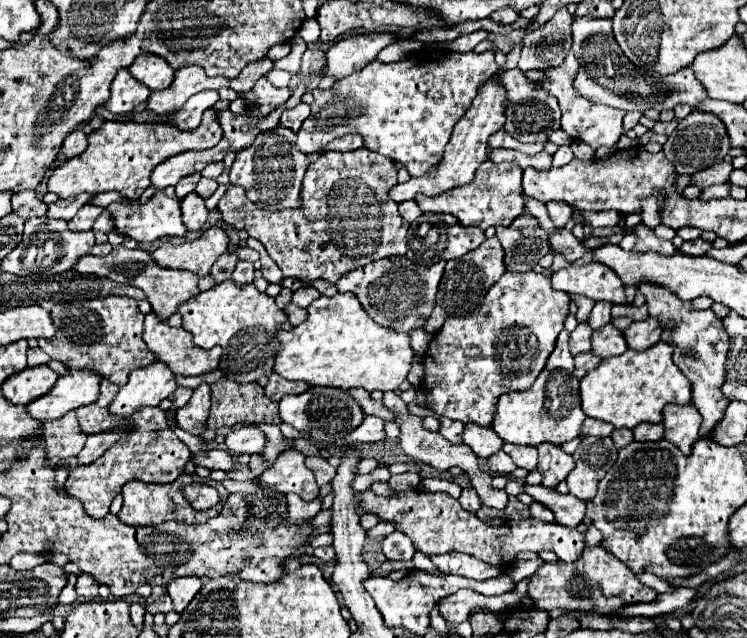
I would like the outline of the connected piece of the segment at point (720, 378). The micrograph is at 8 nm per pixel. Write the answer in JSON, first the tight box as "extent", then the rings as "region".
{"extent":[637,282,729,438],"region":[[[639,282],[637,290],[647,298],[649,316],[659,320],[663,328],[661,340],[673,348],[673,362],[693,386],[691,404],[703,416],[699,436],[711,438],[711,432],[721,422],[725,408],[729,406],[729,400],[721,392],[721,386],[725,384],[725,360],[729,352],[729,336],[723,328],[723,322],[715,316],[713,310],[697,310],[691,302],[683,302],[681,298],[677,298],[677,294],[659,284]]]}

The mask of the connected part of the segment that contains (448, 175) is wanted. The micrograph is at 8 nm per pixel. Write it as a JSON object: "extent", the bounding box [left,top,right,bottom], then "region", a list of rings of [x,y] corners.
{"extent":[389,82,505,202],"region":[[[485,82],[477,94],[477,100],[471,104],[471,108],[467,110],[467,114],[455,124],[453,130],[453,140],[447,144],[445,156],[443,160],[427,174],[427,176],[419,176],[419,178],[411,178],[405,184],[397,184],[389,196],[395,202],[405,202],[405,200],[413,200],[417,192],[425,194],[425,196],[439,196],[451,188],[463,186],[467,182],[473,180],[475,170],[479,168],[481,162],[487,160],[487,138],[497,132],[499,128],[503,128],[505,122],[505,114],[503,114],[503,84],[495,86],[495,82]]]}

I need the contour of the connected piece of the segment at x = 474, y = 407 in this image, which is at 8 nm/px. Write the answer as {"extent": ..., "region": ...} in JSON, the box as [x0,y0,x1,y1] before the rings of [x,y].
{"extent":[423,272,569,426],"region":[[[505,272],[503,278],[495,286],[491,286],[483,302],[471,314],[447,318],[443,328],[431,338],[431,344],[423,356],[423,388],[427,390],[427,408],[431,408],[439,416],[447,416],[463,424],[475,422],[479,426],[491,426],[499,396],[507,392],[529,390],[545,368],[547,358],[555,348],[555,340],[565,328],[569,302],[569,294],[555,292],[551,288],[549,274]]]}

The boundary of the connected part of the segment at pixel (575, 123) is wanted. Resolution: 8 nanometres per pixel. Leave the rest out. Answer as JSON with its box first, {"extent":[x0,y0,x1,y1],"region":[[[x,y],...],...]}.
{"extent":[539,54,623,148],"region":[[[569,54],[569,58],[563,62],[563,66],[559,68],[551,68],[545,70],[547,80],[539,82],[543,88],[547,88],[553,96],[557,96],[559,106],[561,106],[561,130],[565,130],[573,140],[581,140],[585,144],[589,144],[591,148],[599,148],[599,146],[615,146],[619,136],[623,134],[623,110],[615,110],[611,106],[603,106],[603,104],[595,104],[587,98],[583,98],[571,84],[571,74],[575,74],[575,56]]]}

